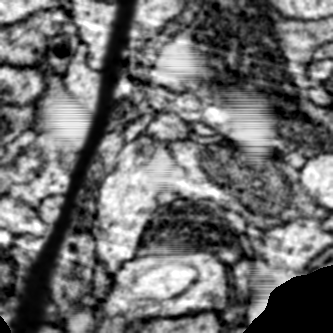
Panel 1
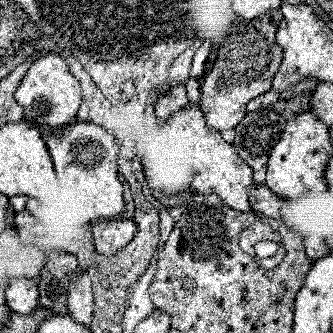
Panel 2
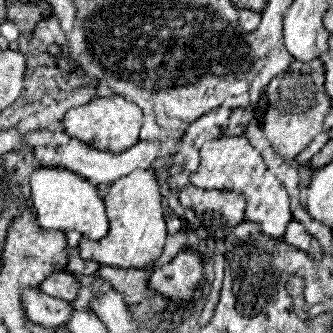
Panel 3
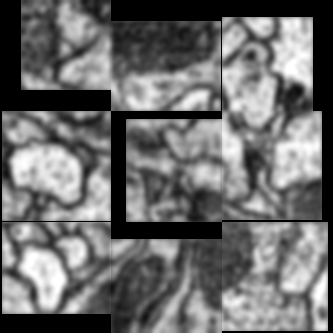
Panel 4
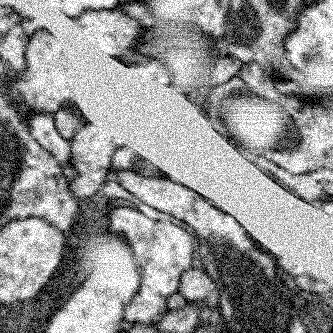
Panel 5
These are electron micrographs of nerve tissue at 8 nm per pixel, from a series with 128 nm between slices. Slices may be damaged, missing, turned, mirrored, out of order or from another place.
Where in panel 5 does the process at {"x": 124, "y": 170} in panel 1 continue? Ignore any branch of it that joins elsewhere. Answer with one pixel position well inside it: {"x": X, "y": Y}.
{"x": 93, "y": 146}

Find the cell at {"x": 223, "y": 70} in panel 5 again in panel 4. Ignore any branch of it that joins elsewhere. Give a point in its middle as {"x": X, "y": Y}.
{"x": 258, "y": 204}

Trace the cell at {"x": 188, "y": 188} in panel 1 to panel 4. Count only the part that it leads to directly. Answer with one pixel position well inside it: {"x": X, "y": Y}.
{"x": 251, "y": 92}

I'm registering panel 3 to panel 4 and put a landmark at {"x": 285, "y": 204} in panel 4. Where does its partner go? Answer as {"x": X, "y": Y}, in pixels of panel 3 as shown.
{"x": 322, "y": 228}

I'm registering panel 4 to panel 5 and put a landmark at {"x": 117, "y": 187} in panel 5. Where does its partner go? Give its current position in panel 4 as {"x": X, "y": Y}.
{"x": 171, "y": 167}

